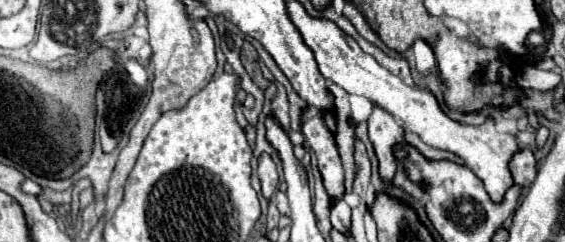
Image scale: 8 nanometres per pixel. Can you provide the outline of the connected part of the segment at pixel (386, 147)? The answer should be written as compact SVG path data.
M373 107L373 113L367 119L369 125L369 139L373 143L377 161L379 161L379 175L383 181L393 181L397 163L393 157L393 145L403 143L403 127L399 127L391 113L383 111L381 107Z

